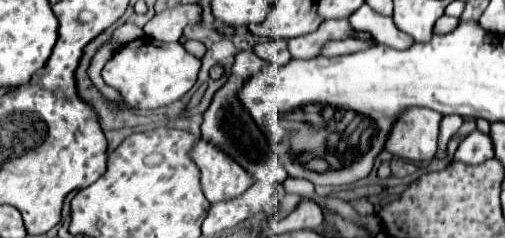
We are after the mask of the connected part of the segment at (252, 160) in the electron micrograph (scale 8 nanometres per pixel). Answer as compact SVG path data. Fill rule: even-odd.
M252 50L238 52L238 56L234 60L234 66L232 66L232 70L228 74L226 84L220 90L216 90L216 94L212 98L212 104L202 114L200 134L202 134L204 142L208 140L208 144L214 144L218 150L222 150L232 160L236 160L256 182L272 182L274 184L274 182L284 182L288 178L288 174L286 174L284 166L280 164L278 156L272 152L268 140L258 130L258 126L252 122L252 116L244 110L244 104L238 98L238 90L242 88L242 84L250 76L258 74L264 64L268 64L268 62L258 58Z

